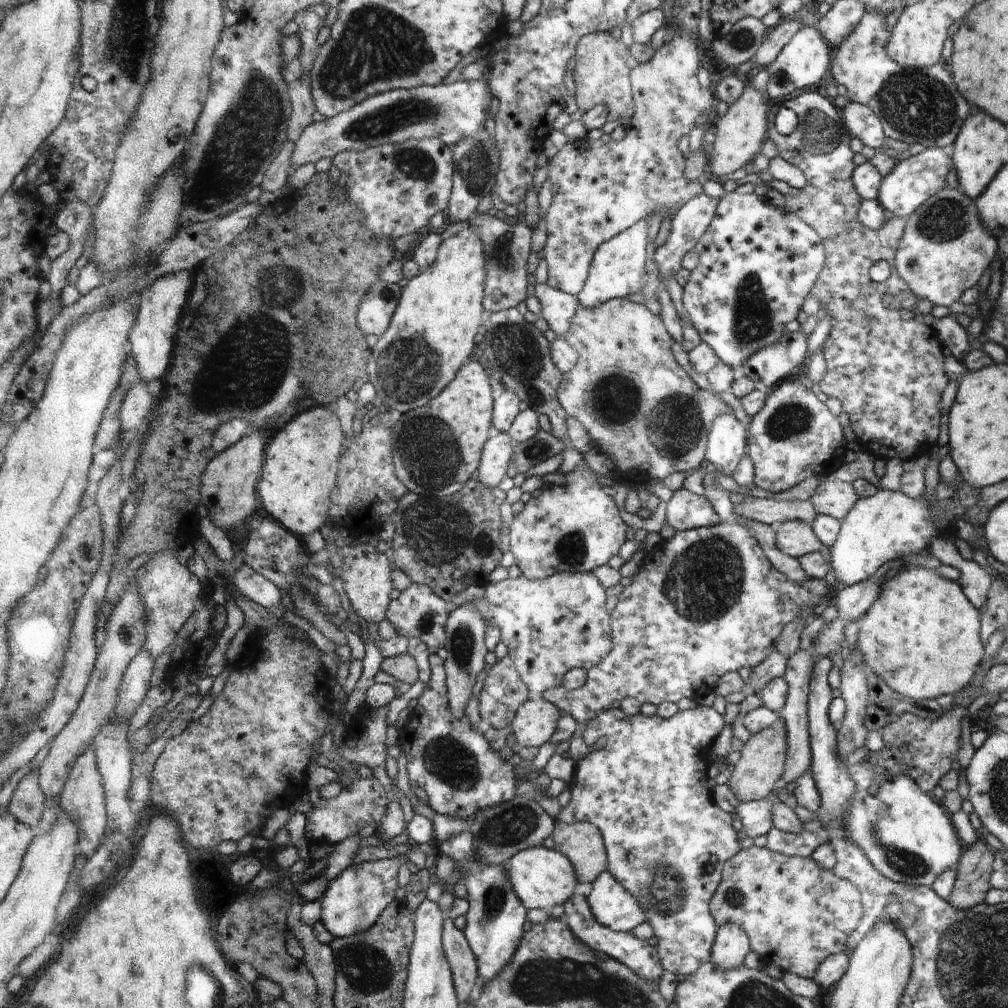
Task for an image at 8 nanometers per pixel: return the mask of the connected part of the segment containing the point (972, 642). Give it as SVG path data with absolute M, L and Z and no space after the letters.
M899 568L879 584L879 596L859 618L857 648L869 672L879 676L891 690L911 700L935 700L965 690L979 672L983 646L979 640L979 610L965 598L961 586L927 568Z

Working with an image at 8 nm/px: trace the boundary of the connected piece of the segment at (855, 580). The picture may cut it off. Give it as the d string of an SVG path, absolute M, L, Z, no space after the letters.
M939 476L939 484L935 486L935 502L933 506L927 504L927 494L923 492L919 498L911 498L903 492L891 492L891 490L877 490L873 496L869 498L859 498L855 502L855 506L851 508L851 512L845 516L845 520L841 522L841 530L839 530L839 536L835 540L835 544L831 546L829 550L829 562L831 562L831 568L835 570L835 576L845 584L845 586L855 586L855 584L861 584L865 580L869 580L879 566L883 566L885 562L901 562L913 554L919 554L921 550L925 550L927 546L931 546L931 540L935 540L939 534L941 536L947 536L951 532L951 528L935 528L937 524L945 524L945 526L959 526L961 524L969 524L969 526L983 526L989 518L989 510L985 510L983 506L979 506L979 496L981 490L971 486L971 484L965 484L961 480L961 476L957 476L953 480L953 486L947 484L947 482L941 482L941 476Z

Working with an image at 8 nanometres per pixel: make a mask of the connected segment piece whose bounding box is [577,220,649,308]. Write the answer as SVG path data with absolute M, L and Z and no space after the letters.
M639 220L629 230L621 232L619 236L613 236L595 252L595 264L591 264L591 280L587 280L587 288L577 294L577 304L585 308L597 308L599 304L605 304L613 298L629 298L629 294L639 292L641 286L645 286L645 274L643 274L643 248L645 248L645 236L647 236L649 222Z

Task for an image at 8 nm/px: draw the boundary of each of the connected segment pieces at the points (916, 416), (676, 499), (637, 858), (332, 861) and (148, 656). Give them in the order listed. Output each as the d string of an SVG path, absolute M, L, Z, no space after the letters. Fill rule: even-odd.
M805 90L797 94L795 98L783 100L783 102L771 102L769 108L769 120L773 120L773 114L779 110L779 106L785 106L797 114L797 128L789 136L781 136L773 130L773 122L769 122L769 140L773 142L779 158L789 162L791 166L799 168L803 176L807 178L805 188L799 190L797 196L787 198L785 210L797 214L801 220L807 220L811 228L821 236L827 252L827 262L823 272L819 272L819 278L815 284L815 296L821 304L825 304L827 316L831 316L831 330L827 340L823 342L823 358L825 358L825 374L819 380L821 398L835 398L841 402L843 412L849 418L849 426L857 438L857 444L863 452L873 454L875 458L881 458L883 462L895 458L895 460L911 460L917 458L917 454L925 454L931 444L937 438L939 428L939 410L941 410L941 390L947 384L947 378L943 374L943 356L941 356L941 344L939 340L929 340L937 330L925 326L921 322L921 312L917 310L917 296L911 292L907 282L897 274L895 270L895 254L899 248L899 240L905 232L905 218L893 218L889 216L887 222L879 230L869 230L861 226L857 212L859 212L859 192L855 190L851 170L851 150L849 150L849 134L847 124L841 122L835 108L817 94L817 90ZM885 260L889 264L889 278L883 284L869 280L869 268L873 262ZM889 294L897 300L897 308L885 308L881 298ZM899 310L913 310L913 316L909 320L899 318Z
M685 488L673 492L665 506L665 520L677 532L713 528L721 524L717 512L705 496L697 496Z
M695 706L691 710L681 710L677 714L673 714L671 718L663 720L659 716L643 716L641 712L631 716L631 718L623 718L623 720L617 720L613 718L611 712L599 712L595 714L589 722L583 724L583 730L581 730L581 740L583 744L587 746L587 754L579 760L575 760L575 776L569 784L569 790L571 790L571 798L567 802L567 806L563 808L563 812L559 814L559 822L567 822L567 824L575 824L575 822L591 822L595 828L599 828L601 836L603 836L603 842L605 842L605 848L607 848L607 872L611 872L617 880L623 880L623 888L635 896L635 900L639 902L639 906L643 908L643 916L647 918L647 924L653 928L653 936L657 938L657 952L659 952L659 960L663 964L663 968L671 974L685 974L685 976L691 976L693 972L697 972L701 968L701 964L709 962L711 960L711 948L713 948L713 936L715 930L715 920L711 918L711 912L709 912L709 902L711 902L711 896L713 892L717 890L719 886L719 880L721 880L721 868L723 864L743 852L743 834L741 834L741 828L735 828L737 820L735 816L723 812L715 802L713 802L713 796L711 796L711 776L707 776L707 772L711 770L715 758L711 754L711 748L715 748L715 740L719 740L719 736L723 736L723 728L727 728L727 720L723 720L723 712L719 712L719 708L707 708L707 706Z
M349 838L341 844L337 844L333 848L333 852L325 858L327 862L327 874L325 878L317 878L317 880L311 880L307 884L303 884L301 888L301 894L307 898L307 900L321 900L325 896L325 892L329 890L329 880L337 880L347 868L351 868L355 862L355 856L359 854L359 838Z
M143 648L137 658L133 658L133 662L129 664L127 672L125 672L125 680L121 684L121 704L117 706L117 718L127 722L139 708L139 704L143 704L143 698L149 692L149 682L155 670L155 660L153 660L153 652Z

